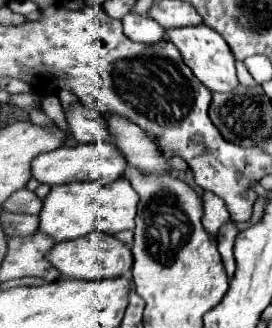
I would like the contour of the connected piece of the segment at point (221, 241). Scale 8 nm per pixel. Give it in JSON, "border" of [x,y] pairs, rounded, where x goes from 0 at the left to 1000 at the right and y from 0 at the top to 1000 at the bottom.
{"border":[[[853,671],[838,683],[824,683],[824,695],[809,695],[809,707],[801,707],[801,768],[824,793],[824,817],[838,829],[838,848],[853,848],[860,817],[868,817],[868,799],[860,799],[860,780],[853,780],[853,750],[860,750],[868,713],[875,713],[875,695]]]}

